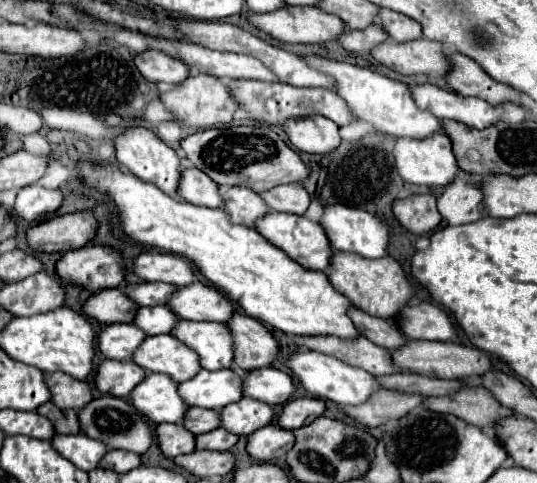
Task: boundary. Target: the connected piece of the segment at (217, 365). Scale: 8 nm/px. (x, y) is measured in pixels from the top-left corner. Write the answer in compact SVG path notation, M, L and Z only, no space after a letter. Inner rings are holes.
M182 321L172 335L200 355L200 363L208 371L226 369L234 361L234 341L224 323Z

